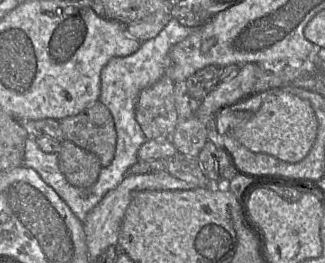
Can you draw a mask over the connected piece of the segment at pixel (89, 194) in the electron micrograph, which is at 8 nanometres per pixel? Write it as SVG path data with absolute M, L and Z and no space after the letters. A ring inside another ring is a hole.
M171 18L156 37L142 42L136 52L125 57L113 57L103 67L101 71L101 91L98 100L109 109L113 117L117 132L117 143L112 162L110 165L101 168L98 179L90 187L71 185L59 168L58 155L43 152L37 145L36 138L27 137L23 165L36 170L41 178L67 203L81 222L85 221L89 211L101 201L108 191L120 184L128 174L130 167L139 160L138 150L147 138L135 117L138 96L142 90L153 85L164 76L171 48L184 40L193 30L194 28L184 26L177 19Z

